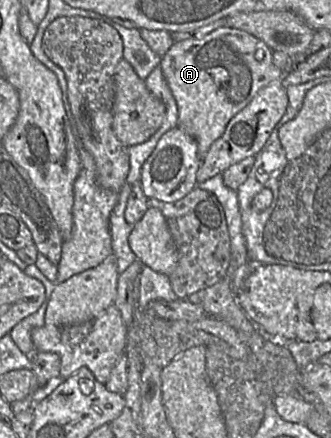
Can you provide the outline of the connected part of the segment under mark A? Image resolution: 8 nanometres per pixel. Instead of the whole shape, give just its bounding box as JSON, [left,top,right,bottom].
[159,27,284,158]

